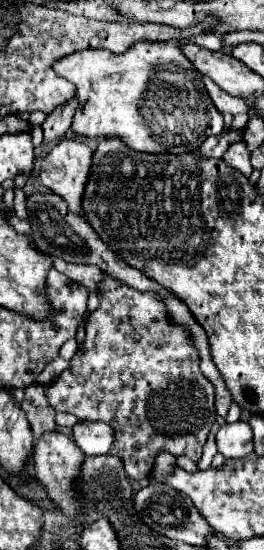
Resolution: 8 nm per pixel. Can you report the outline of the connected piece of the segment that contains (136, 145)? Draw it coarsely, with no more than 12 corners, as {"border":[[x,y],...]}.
{"border":[[180,45],[84,49],[72,131],[138,153],[190,153],[222,115]]}

